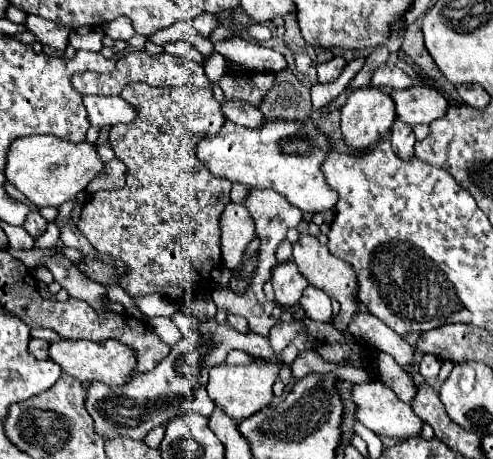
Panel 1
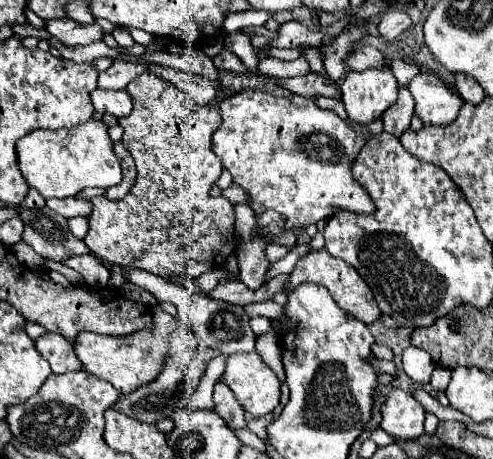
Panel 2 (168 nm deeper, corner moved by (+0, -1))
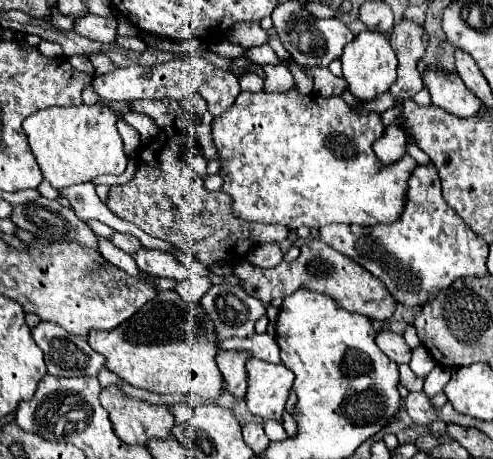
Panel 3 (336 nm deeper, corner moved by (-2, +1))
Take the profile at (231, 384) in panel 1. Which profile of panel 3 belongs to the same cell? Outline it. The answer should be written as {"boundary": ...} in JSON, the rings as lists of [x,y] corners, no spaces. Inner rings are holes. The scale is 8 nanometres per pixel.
{"boundary":[[[259,358],[249,360],[247,408],[263,420],[283,422],[293,378],[293,372],[285,364],[271,364]]]}

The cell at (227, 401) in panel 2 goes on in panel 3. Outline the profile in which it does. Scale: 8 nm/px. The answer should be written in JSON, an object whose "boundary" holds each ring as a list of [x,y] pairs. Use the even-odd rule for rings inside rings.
{"boundary":[[[225,350],[217,356],[217,364],[225,378],[225,390],[231,392],[235,398],[243,398],[247,390],[247,360],[251,352],[247,350]]]}

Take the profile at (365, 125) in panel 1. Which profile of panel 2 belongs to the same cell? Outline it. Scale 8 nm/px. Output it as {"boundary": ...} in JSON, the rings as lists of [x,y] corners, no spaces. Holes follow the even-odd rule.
{"boundary":[[[351,70],[341,84],[341,100],[349,120],[365,126],[381,120],[383,112],[395,104],[397,90],[397,80],[391,70]]]}

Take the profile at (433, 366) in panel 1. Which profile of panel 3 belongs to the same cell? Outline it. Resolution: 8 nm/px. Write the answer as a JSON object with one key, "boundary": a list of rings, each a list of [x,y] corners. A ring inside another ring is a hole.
{"boundary":[[[417,346],[413,350],[413,356],[411,356],[411,362],[409,362],[409,368],[417,374],[417,376],[427,376],[433,368],[435,368],[435,360],[431,360],[429,352],[425,346]]]}

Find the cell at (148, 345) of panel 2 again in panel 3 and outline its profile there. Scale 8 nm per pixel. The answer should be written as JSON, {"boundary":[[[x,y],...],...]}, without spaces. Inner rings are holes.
{"boundary":[[[173,290],[159,292],[157,298],[149,300],[133,318],[119,324],[117,330],[111,330],[111,332],[93,330],[87,340],[89,340],[89,346],[93,346],[93,350],[101,352],[107,358],[105,366],[113,374],[117,374],[121,380],[125,380],[127,384],[131,384],[135,388],[143,388],[143,390],[159,392],[159,394],[189,394],[189,392],[193,392],[205,400],[217,400],[225,390],[221,370],[217,368],[217,362],[215,362],[219,344],[217,344],[213,320],[207,316],[207,312],[201,308],[201,304],[185,302]]]}

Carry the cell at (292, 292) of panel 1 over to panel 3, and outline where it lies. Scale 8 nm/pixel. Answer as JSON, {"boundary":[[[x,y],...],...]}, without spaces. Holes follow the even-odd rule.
{"boundary":[[[139,248],[133,254],[133,260],[137,262],[137,266],[151,274],[151,276],[169,276],[175,280],[185,280],[187,278],[187,268],[181,266],[171,254],[161,252],[161,250],[153,250],[153,248]]]}

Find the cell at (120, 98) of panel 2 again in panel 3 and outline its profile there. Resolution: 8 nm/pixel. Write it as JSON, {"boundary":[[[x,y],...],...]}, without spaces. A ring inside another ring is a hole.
{"boundary":[[[187,56],[187,58],[175,58],[171,62],[165,64],[157,64],[157,66],[129,66],[129,68],[121,68],[117,72],[109,72],[105,76],[95,76],[93,80],[95,92],[101,96],[103,102],[133,102],[133,100],[141,100],[141,98],[173,98],[173,100],[183,100],[189,94],[197,92],[205,98],[207,102],[207,110],[217,118],[221,116],[227,108],[233,106],[235,98],[239,96],[241,88],[239,88],[239,80],[233,72],[223,70],[213,66],[211,62],[207,62],[201,56]]]}

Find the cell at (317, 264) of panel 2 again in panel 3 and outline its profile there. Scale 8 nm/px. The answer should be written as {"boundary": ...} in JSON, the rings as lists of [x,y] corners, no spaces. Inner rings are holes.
{"boundary":[[[311,240],[311,242],[303,244],[299,258],[291,264],[281,262],[279,266],[265,270],[265,268],[251,264],[249,260],[241,260],[233,266],[233,274],[241,280],[241,286],[247,294],[259,298],[265,304],[269,304],[273,298],[285,298],[285,296],[293,294],[295,290],[305,288],[305,290],[333,296],[333,300],[339,306],[343,306],[351,312],[359,312],[371,320],[391,318],[391,314],[395,312],[395,306],[397,306],[397,302],[393,300],[393,296],[389,294],[385,284],[381,284],[379,278],[365,272],[365,268],[359,266],[355,260],[333,250],[331,246],[327,246],[321,240]]]}

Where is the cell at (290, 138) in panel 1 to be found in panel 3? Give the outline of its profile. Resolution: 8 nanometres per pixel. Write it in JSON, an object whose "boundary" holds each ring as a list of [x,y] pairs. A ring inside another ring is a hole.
{"boundary":[[[295,90],[289,92],[241,92],[233,104],[233,108],[229,108],[229,112],[225,112],[225,116],[219,116],[213,120],[213,142],[215,148],[219,152],[219,176],[223,178],[221,190],[225,194],[231,196],[233,204],[231,204],[231,214],[235,218],[241,220],[253,220],[253,222],[265,222],[265,224],[285,224],[289,230],[295,230],[299,226],[325,226],[325,224],[333,224],[333,222],[343,222],[343,224],[359,224],[359,226],[375,226],[375,224],[391,224],[395,220],[401,218],[401,212],[405,208],[405,192],[407,192],[407,180],[413,172],[413,168],[417,168],[415,158],[411,158],[409,154],[405,154],[399,162],[389,164],[389,166],[381,166],[379,158],[373,152],[373,142],[377,138],[383,136],[385,132],[385,124],[381,122],[381,116],[377,112],[357,112],[355,108],[347,106],[343,98],[339,96],[331,96],[331,98],[321,98],[317,94],[299,94]]]}

